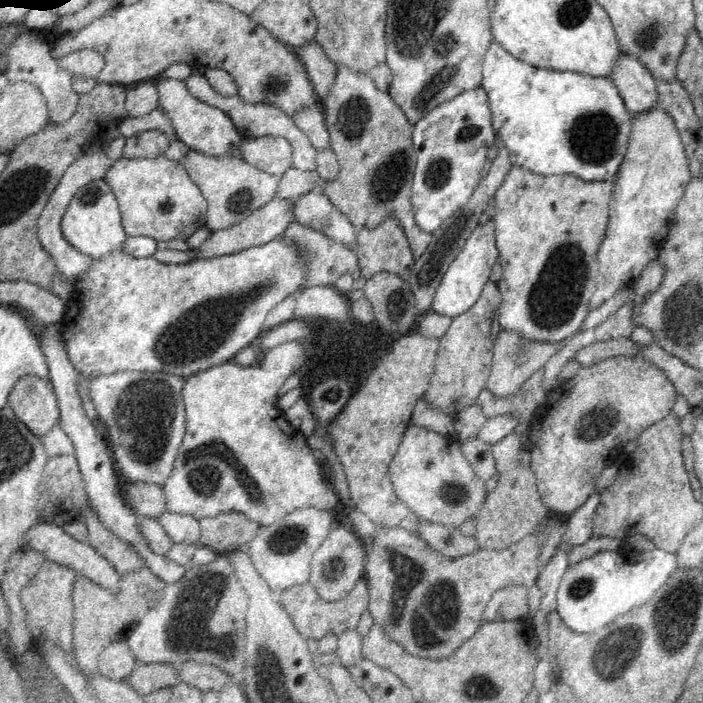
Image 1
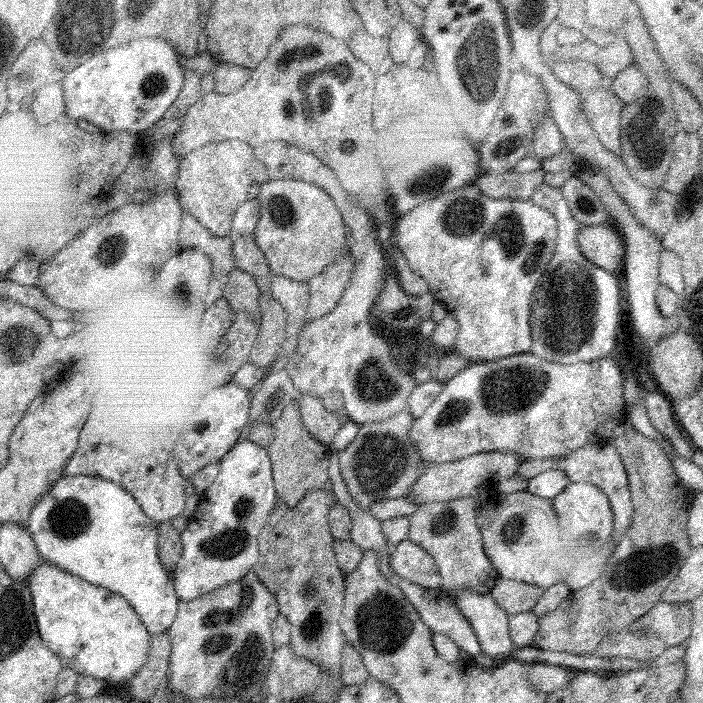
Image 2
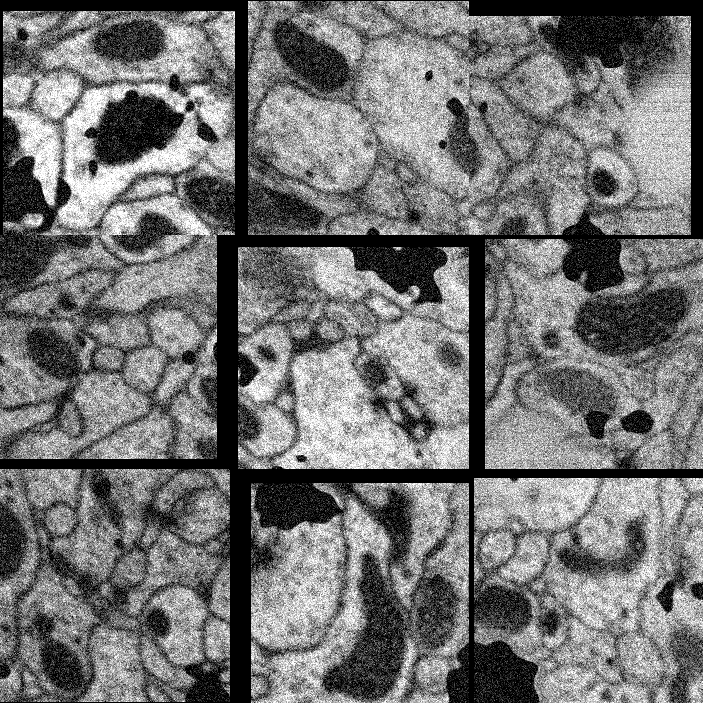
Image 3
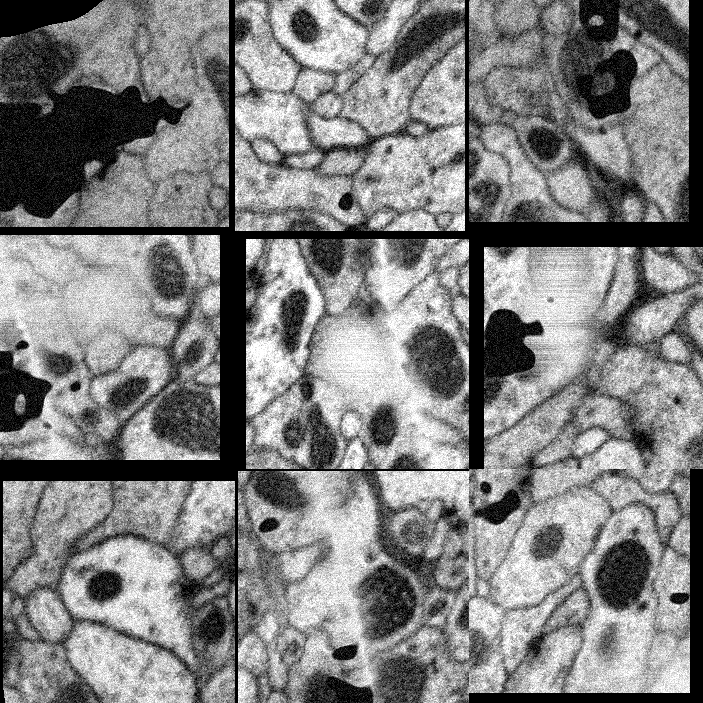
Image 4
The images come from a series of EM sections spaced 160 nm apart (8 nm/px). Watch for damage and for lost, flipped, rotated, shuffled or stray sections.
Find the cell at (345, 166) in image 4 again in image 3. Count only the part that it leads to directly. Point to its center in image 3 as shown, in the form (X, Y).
(54, 627)

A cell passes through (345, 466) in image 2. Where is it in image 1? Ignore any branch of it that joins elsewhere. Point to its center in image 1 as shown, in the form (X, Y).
(325, 261)

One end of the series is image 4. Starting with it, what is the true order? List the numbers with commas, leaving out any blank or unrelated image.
4, 2, 1, 3

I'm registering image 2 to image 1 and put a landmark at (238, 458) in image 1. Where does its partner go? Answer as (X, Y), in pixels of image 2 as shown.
(479, 263)

